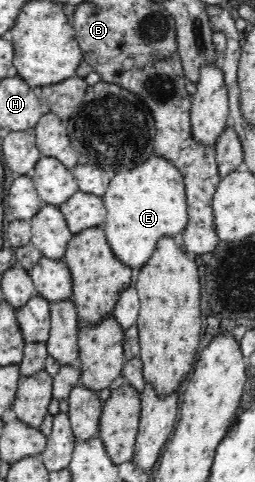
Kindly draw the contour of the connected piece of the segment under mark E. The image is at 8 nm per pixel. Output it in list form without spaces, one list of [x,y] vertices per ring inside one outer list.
[[[156,154],[133,169],[111,175],[102,201],[107,214],[100,228],[119,261],[135,272],[151,260],[163,237],[174,238],[188,223],[184,177],[167,158]]]

